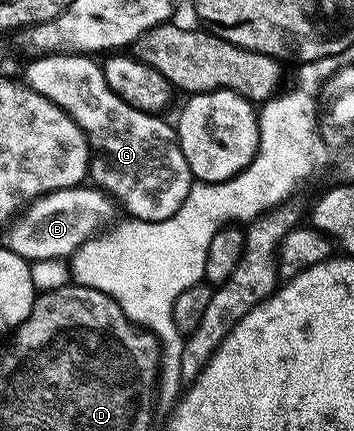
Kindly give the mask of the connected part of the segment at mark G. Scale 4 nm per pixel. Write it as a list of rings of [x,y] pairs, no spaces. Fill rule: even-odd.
[[[41,55],[24,71],[23,82],[54,101],[88,136],[90,179],[129,211],[132,219],[166,221],[182,209],[194,182],[182,157],[175,126],[156,113],[139,111],[106,85],[103,66],[86,55]]]

